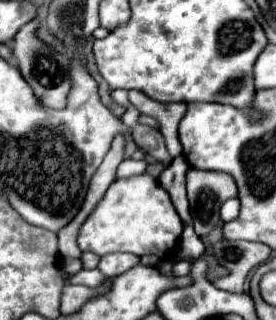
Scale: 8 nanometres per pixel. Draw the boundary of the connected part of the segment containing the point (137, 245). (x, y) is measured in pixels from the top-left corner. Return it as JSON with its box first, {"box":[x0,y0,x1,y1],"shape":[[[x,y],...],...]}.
{"box":[78,172,182,258],"shape":[[[144,172],[112,182],[96,210],[82,224],[78,246],[82,252],[90,250],[98,256],[110,252],[132,252],[136,256],[156,254],[158,258],[170,258],[176,252],[180,234],[182,220],[176,214],[168,192],[160,186],[158,178]]]}

